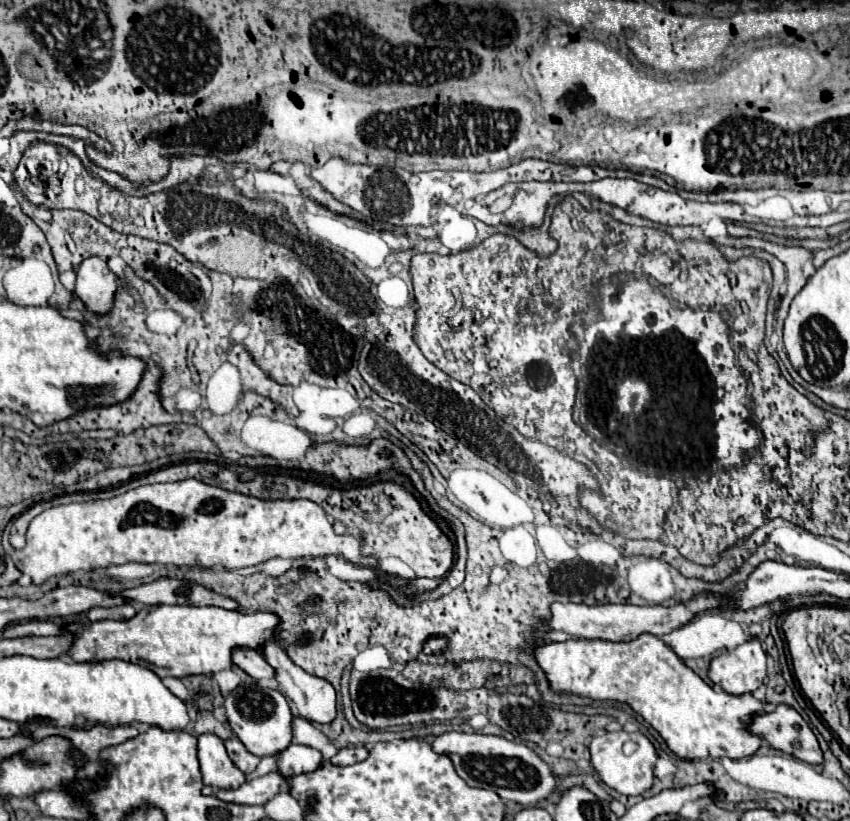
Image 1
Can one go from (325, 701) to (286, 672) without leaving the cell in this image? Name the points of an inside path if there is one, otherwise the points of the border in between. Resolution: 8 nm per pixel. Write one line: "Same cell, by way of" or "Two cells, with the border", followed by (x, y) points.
Same cell, by way of (304, 709)

